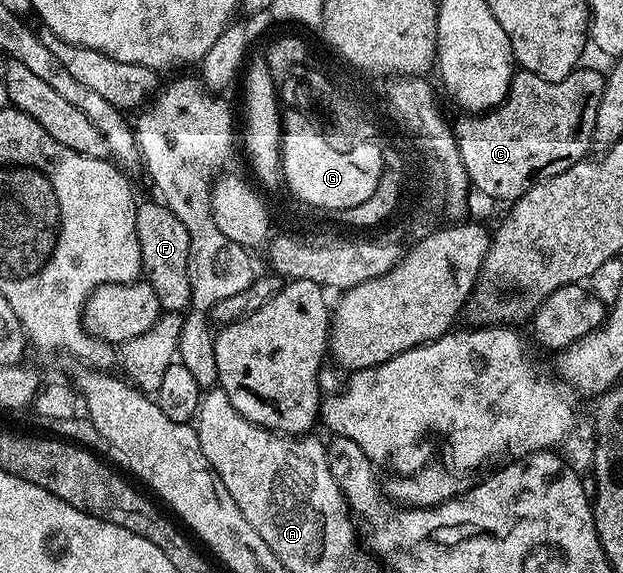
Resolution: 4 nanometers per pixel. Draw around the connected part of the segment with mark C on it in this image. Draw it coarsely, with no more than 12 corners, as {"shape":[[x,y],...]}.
{"shape":[[516,71],[460,115],[473,188],[514,202],[588,159],[606,75]]}

